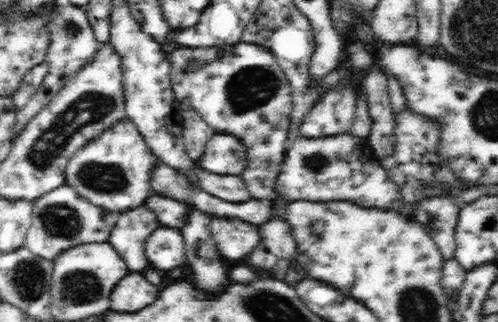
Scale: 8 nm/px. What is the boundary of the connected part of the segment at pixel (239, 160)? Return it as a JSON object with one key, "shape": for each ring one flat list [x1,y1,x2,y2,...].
{"shape":[[217,132,207,142,197,164,207,173,217,175,241,175,249,162,249,152,238,136]]}

